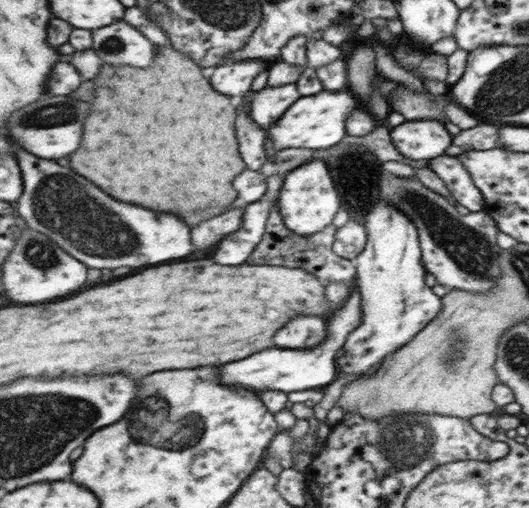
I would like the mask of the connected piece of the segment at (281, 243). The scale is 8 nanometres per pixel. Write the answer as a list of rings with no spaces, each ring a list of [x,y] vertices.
[[[275,205],[268,210],[260,242],[250,252],[250,256],[246,257],[246,264],[274,264],[286,268],[302,268],[304,272],[313,273],[322,284],[344,283],[354,276],[354,266],[345,257],[333,252],[335,238],[336,228],[332,224],[316,235],[298,236],[297,233],[290,232]]]

